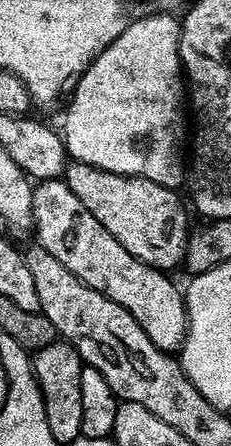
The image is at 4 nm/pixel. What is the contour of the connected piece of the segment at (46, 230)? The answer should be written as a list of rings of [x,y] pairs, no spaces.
[[[46,178],[35,183],[32,191],[32,224],[37,234],[39,245],[54,256],[78,280],[85,282],[90,288],[102,292],[114,304],[120,304],[138,324],[142,324],[142,332],[150,336],[150,340],[165,352],[179,351],[184,344],[184,336],[188,329],[188,311],[186,298],[171,282],[169,275],[162,270],[155,270],[142,260],[134,260],[94,216],[90,216],[82,200],[70,192],[70,188],[60,178]]]

